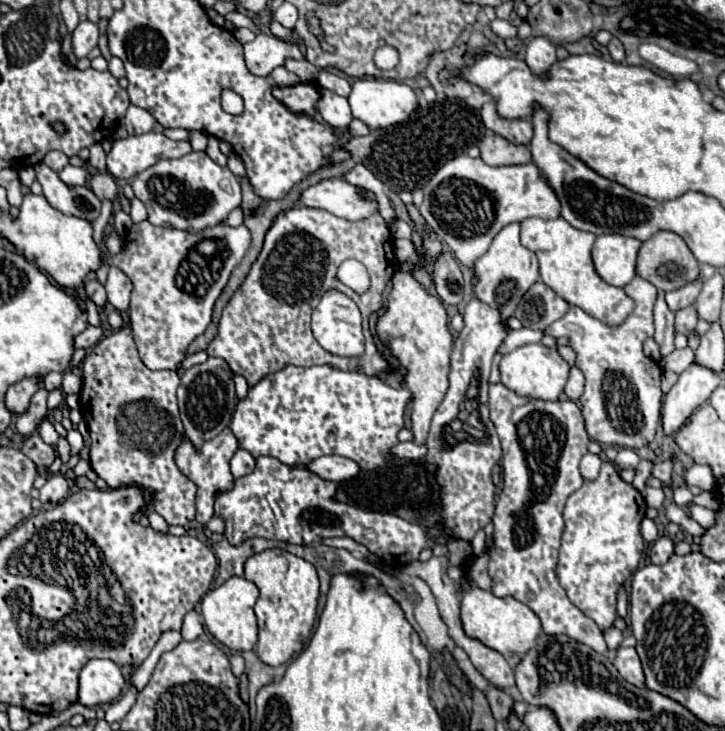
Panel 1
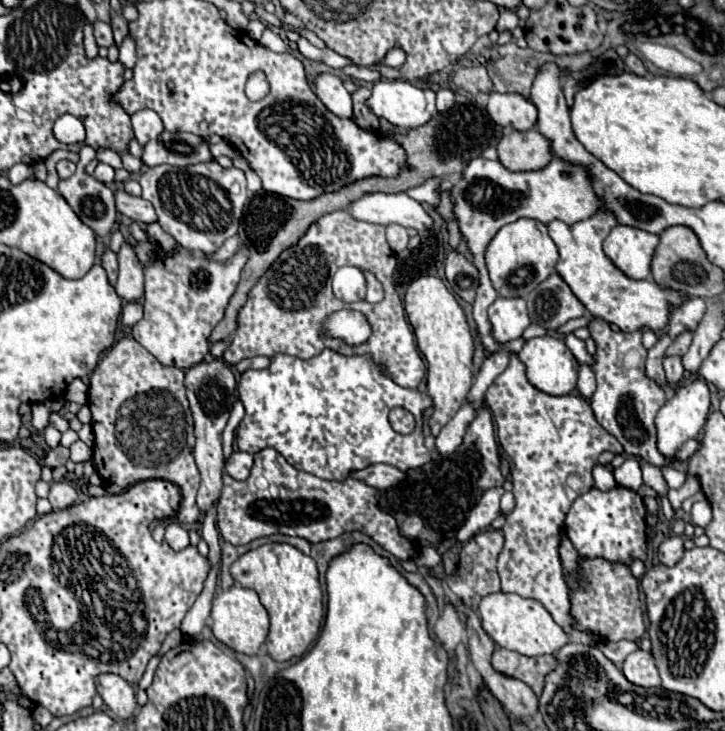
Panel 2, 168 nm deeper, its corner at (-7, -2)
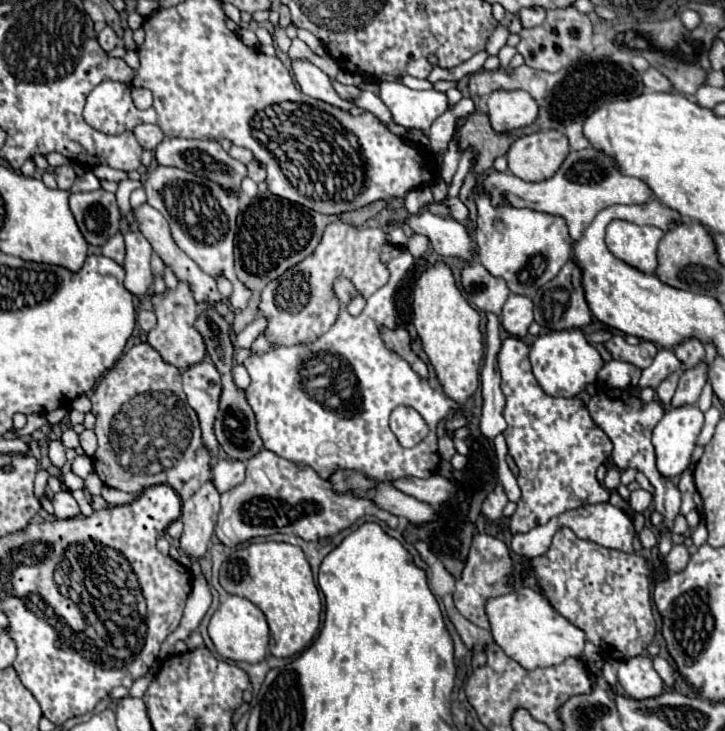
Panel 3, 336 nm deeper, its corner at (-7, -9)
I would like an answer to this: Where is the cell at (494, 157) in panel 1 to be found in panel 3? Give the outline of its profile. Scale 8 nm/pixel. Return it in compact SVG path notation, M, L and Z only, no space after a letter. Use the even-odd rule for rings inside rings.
M538 131L518 137L508 157L508 169L512 175L524 181L550 179L570 153L568 137L560 131Z

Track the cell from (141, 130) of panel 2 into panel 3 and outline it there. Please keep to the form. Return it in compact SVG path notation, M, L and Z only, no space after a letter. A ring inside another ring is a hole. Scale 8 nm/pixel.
M138 125L134 129L134 135L138 139L138 143L144 147L144 149L156 149L156 145L164 139L164 133L156 127L156 125Z

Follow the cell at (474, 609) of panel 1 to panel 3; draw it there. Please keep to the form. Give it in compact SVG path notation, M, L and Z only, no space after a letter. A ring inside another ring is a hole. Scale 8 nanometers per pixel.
M518 587L518 591L490 599L486 603L486 613L494 641L524 669L552 667L568 657L580 657L584 649L586 641L582 629L570 625L570 621L566 621L566 617L562 617L540 591L530 587Z

